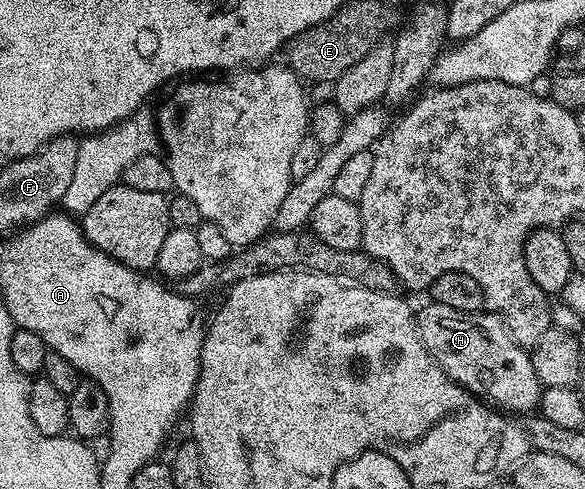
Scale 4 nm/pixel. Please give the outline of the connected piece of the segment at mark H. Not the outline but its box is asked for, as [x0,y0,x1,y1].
[416,301,543,412]

